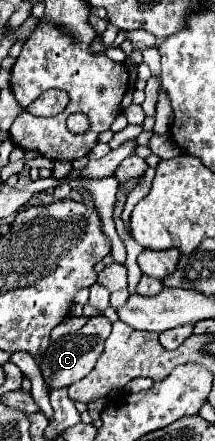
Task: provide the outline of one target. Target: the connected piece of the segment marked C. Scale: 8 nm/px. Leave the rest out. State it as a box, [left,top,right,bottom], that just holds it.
[40,316,112,388]

